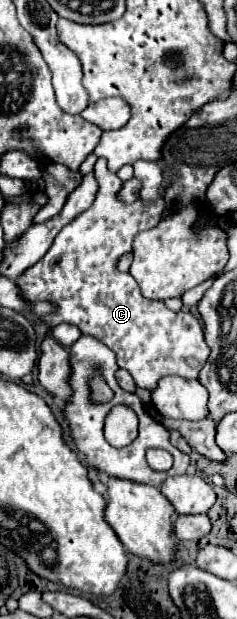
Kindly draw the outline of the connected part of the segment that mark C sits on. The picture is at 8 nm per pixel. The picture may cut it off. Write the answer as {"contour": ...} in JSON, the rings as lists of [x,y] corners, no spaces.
{"contour":[[[98,157],[94,165],[94,173],[98,179],[98,193],[92,207],[80,213],[72,223],[68,223],[56,235],[50,251],[36,265],[26,269],[22,277],[16,279],[18,287],[22,287],[22,295],[26,295],[26,299],[30,301],[46,299],[58,305],[58,313],[44,317],[48,327],[56,327],[58,323],[72,323],[84,335],[92,335],[98,341],[102,341],[106,347],[110,347],[116,353],[118,365],[134,377],[138,387],[154,391],[154,385],[164,375],[180,375],[184,379],[196,379],[198,371],[204,367],[210,355],[210,347],[206,345],[202,325],[198,323],[198,319],[192,313],[170,311],[162,301],[146,299],[140,293],[140,287],[130,273],[116,271],[118,257],[132,251],[134,235],[154,227],[160,221],[160,213],[164,211],[164,199],[160,197],[154,203],[136,201],[134,205],[124,205],[116,199],[116,193],[122,187],[122,181],[116,177],[116,173],[110,173],[106,169],[106,159]]]}

